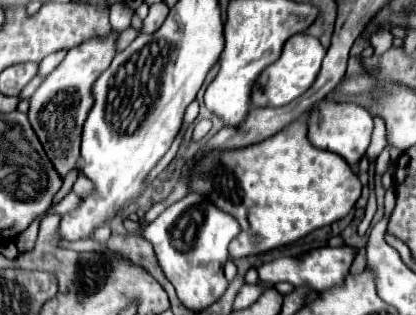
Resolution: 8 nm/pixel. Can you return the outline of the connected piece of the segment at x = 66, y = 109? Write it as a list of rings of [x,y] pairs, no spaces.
[[[113,33],[109,41],[87,41],[77,49],[69,49],[67,57],[47,75],[47,79],[29,99],[29,123],[61,177],[65,177],[77,165],[83,121],[93,105],[91,85],[115,57],[115,39],[117,33]]]

